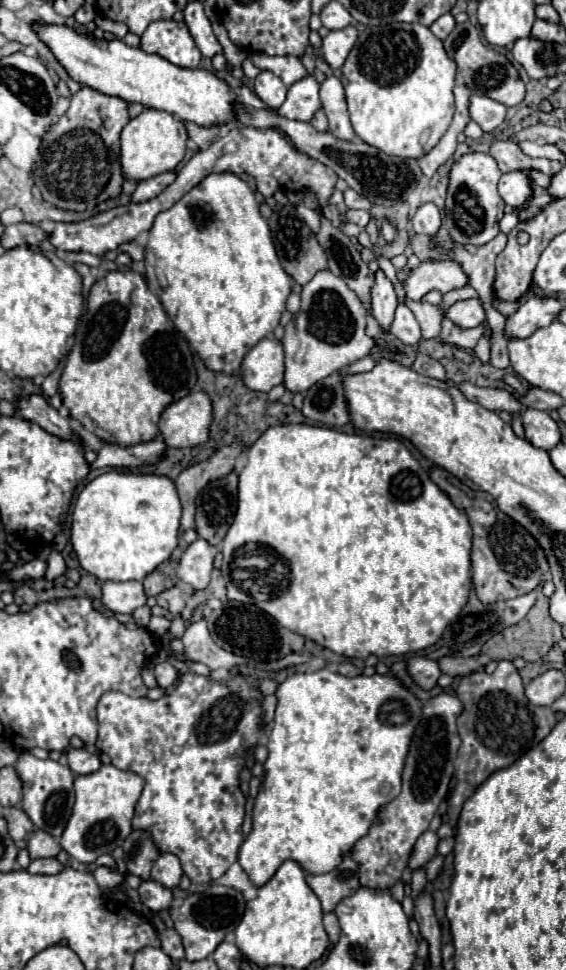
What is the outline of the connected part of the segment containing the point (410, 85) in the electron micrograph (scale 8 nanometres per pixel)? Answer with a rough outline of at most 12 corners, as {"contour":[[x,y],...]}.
{"contour":[[421,24],[365,28],[351,124],[421,158],[451,124],[455,62]]}

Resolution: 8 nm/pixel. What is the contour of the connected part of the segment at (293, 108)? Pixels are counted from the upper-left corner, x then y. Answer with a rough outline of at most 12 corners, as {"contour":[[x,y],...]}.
{"contour":[[313,76],[295,82],[279,116],[309,122],[321,108]]}

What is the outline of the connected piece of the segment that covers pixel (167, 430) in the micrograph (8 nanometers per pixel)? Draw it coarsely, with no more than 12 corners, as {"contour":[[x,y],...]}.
{"contour":[[189,392],[159,418],[169,448],[207,440],[211,400]]}

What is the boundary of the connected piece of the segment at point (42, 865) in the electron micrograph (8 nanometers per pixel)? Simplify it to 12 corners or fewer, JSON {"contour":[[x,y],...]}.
{"contour":[[57,858],[33,860],[31,874],[59,874],[65,866]]}

